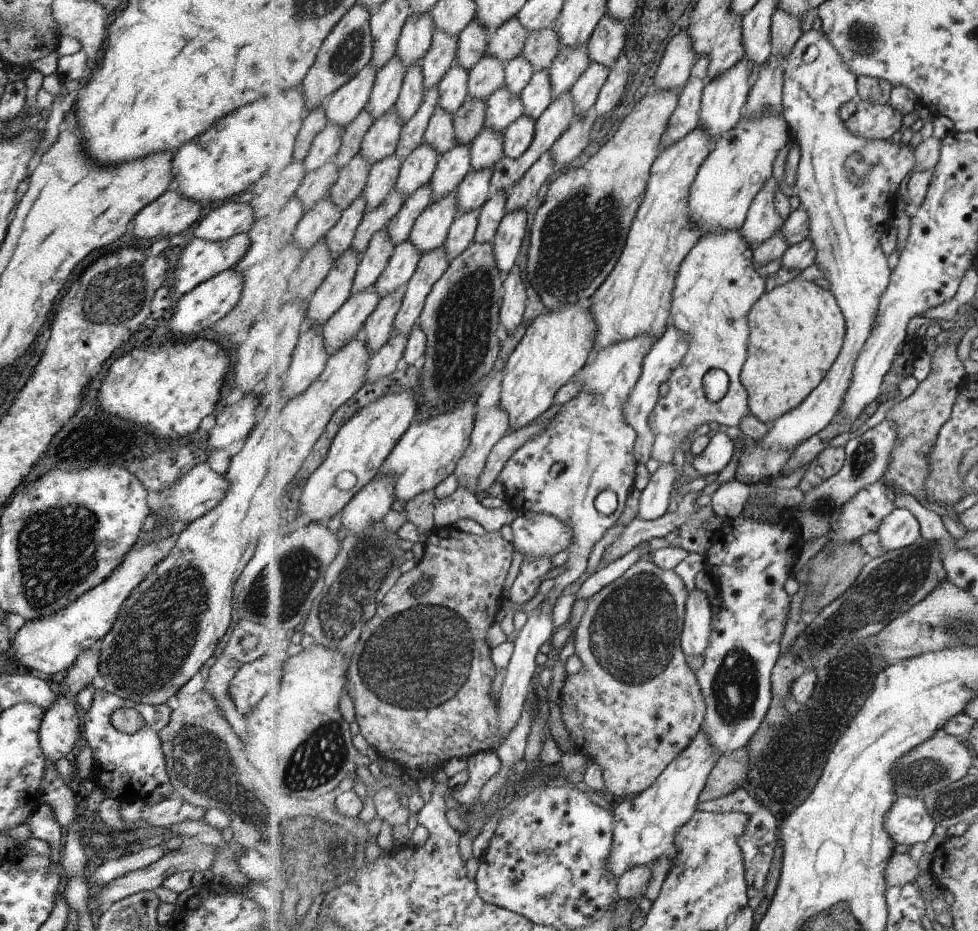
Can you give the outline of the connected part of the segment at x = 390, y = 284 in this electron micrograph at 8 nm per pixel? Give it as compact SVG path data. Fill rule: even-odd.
M411 239L399 243L394 250L388 267L375 284L381 298L398 291L399 287L407 287L422 257L419 248Z

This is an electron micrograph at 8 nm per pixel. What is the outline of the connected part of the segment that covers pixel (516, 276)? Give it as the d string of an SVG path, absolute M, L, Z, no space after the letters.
M523 260L514 266L505 279L505 292L503 299L503 306L500 312L500 320L505 326L505 330L511 334L523 320L525 316L525 308L527 308L527 290L525 290L525 284L523 284L523 274L521 274L521 266L523 266Z

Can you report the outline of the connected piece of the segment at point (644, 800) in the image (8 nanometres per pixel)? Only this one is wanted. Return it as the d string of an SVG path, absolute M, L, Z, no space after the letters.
M702 728L690 746L677 756L652 787L634 798L625 799L613 810L616 827L608 864L610 875L619 878L636 864L650 866L661 854L674 852L676 832L696 813L701 793L721 757L708 732Z

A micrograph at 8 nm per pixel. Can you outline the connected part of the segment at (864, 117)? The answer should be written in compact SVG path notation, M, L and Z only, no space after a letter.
M857 100L856 113L846 122L846 127L866 139L889 140L903 126L903 114L889 103L872 104Z

